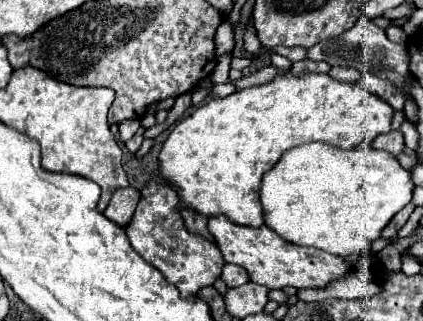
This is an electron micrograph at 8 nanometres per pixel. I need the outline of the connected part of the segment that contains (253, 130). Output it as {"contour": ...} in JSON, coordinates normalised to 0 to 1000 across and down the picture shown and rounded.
{"contour":[[[593,56],[579,87],[577,153],[591,168],[643,178],[643,202],[676,227],[643,259],[586,271],[530,308],[511,302],[416,383],[374,477],[374,545],[416,595],[421,657],[449,645],[492,682],[534,670],[558,701],[619,707],[619,639],[605,614],[615,564],[671,470],[738,439],[827,464],[917,414],[931,346],[846,259],[804,259],[771,227],[695,240],[686,227],[690,196],[676,178],[638,171],[619,146]]]}

